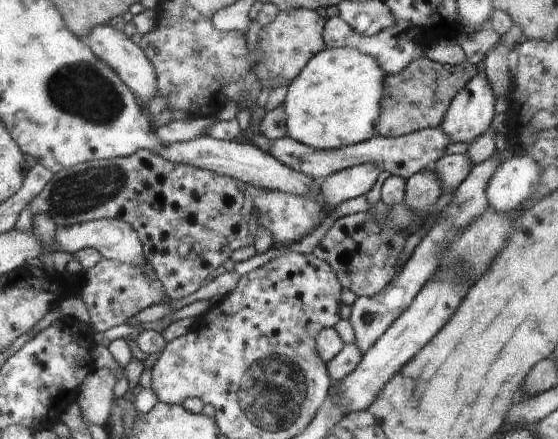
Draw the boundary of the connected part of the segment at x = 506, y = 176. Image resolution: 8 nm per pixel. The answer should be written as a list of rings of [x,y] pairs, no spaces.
[[[515,154],[510,159],[500,163],[494,175],[487,183],[485,191],[489,205],[495,210],[508,213],[512,209],[519,209],[522,202],[531,197],[533,189],[539,180],[539,169],[533,159],[527,155]]]

